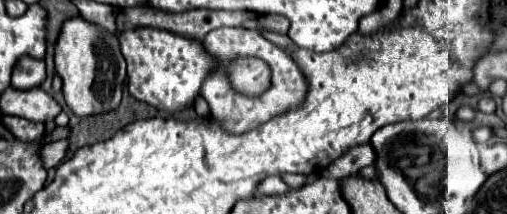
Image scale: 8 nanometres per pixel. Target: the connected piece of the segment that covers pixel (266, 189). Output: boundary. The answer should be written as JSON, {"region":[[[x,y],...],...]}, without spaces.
{"region":[[[265,177],[257,187],[259,195],[279,195],[283,191],[289,191],[289,187],[279,177]]]}

